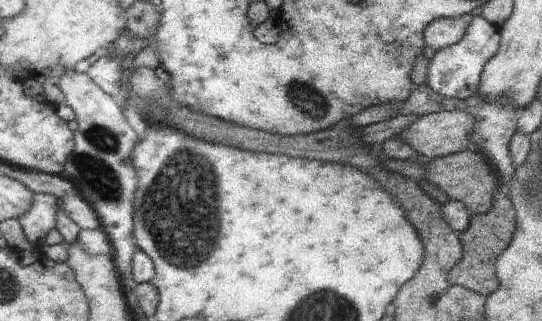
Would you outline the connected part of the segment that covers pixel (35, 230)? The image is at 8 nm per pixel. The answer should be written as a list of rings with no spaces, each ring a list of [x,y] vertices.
[[[34,193],[29,212],[17,218],[27,240],[33,246],[42,246],[47,233],[55,228],[56,200],[53,194]]]

